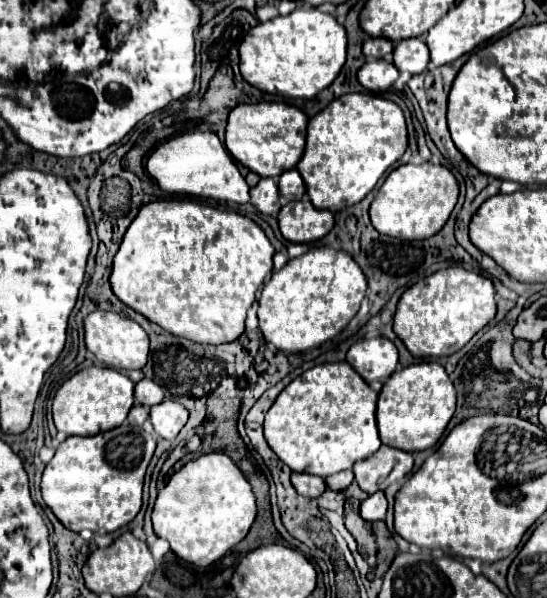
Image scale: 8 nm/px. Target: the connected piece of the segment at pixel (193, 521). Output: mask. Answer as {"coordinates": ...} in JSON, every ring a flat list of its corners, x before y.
{"coordinates":[[222,453,202,455,186,463,180,471,176,471,166,483,166,487,160,489,154,511,152,511,154,533,166,539,170,543,170,549,178,557,198,567,208,567,210,563,218,561,228,549,240,543,246,537,254,519,256,519,256,497,250,489,250,483,242,475,242,471,234,465,234,461]]}

